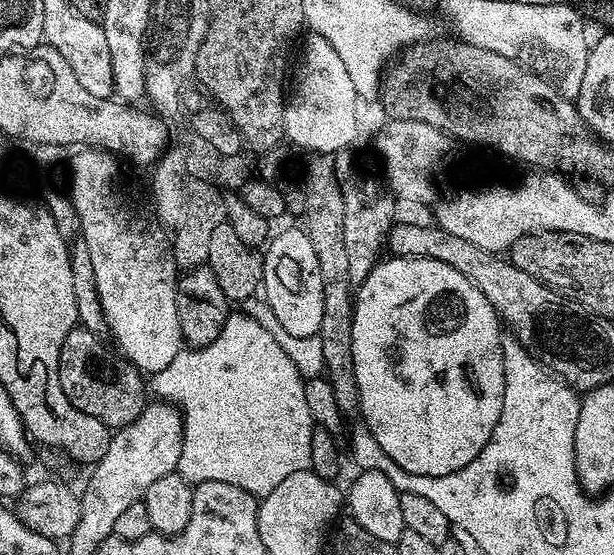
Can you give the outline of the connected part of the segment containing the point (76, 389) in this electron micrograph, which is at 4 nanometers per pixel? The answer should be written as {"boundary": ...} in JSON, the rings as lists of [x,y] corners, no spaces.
{"boundary":[[[76,328],[64,336],[58,361],[60,388],[80,412],[96,416],[96,420],[105,426],[121,428],[132,424],[132,420],[136,420],[136,416],[140,416],[146,407],[148,386],[142,383],[143,375],[131,362],[115,353],[109,345],[106,347],[102,341],[99,335],[85,328]]]}

